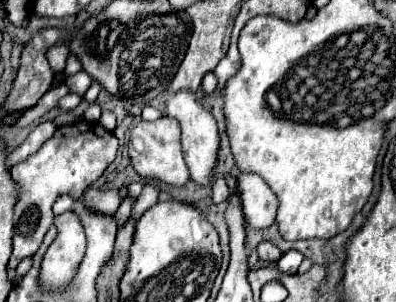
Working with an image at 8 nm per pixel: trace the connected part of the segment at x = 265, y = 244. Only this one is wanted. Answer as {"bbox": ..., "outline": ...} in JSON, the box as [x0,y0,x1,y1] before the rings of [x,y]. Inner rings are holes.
{"bbox":[258,241,282,261],"outline":[[[262,241],[262,243],[258,243],[258,255],[260,255],[260,259],[262,261],[276,261],[282,253],[280,253],[280,249],[274,245],[274,243],[270,243],[270,241]]]}

